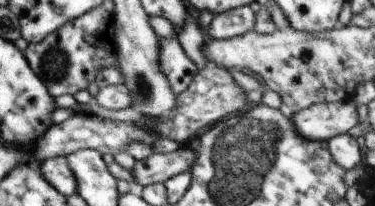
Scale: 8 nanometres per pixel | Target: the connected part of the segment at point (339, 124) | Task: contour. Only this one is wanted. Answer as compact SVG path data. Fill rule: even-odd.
M353 99L318 103L291 116L295 131L309 141L328 140L339 134L354 131L359 122L357 105Z

